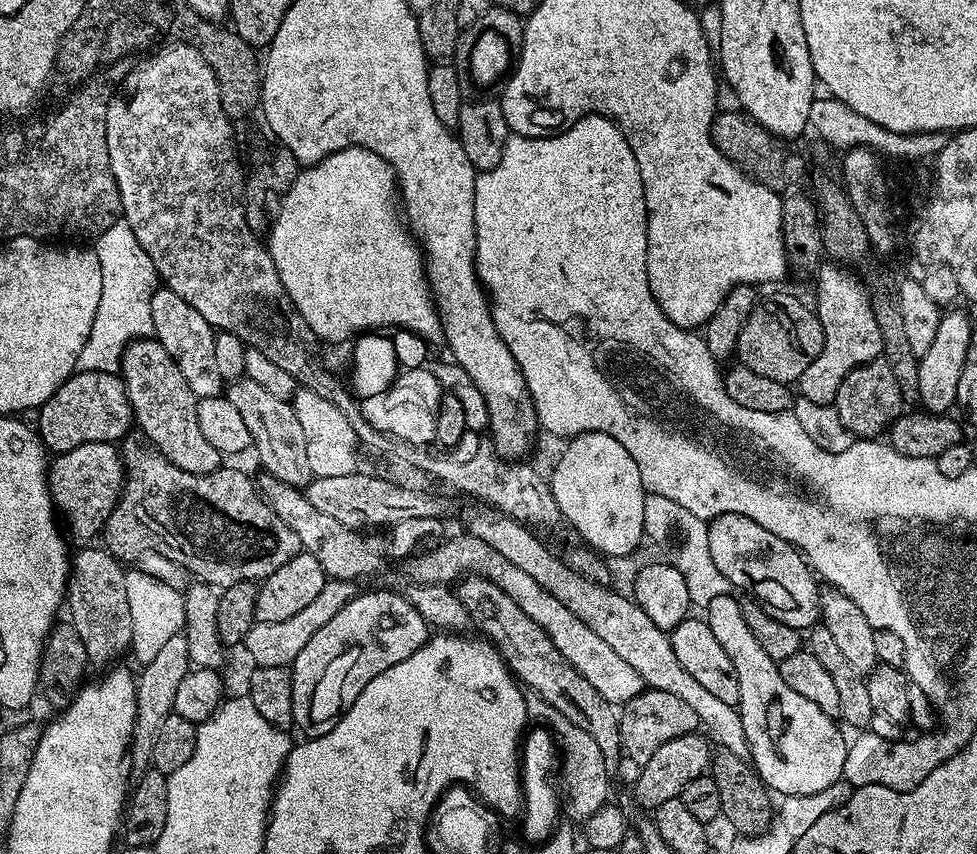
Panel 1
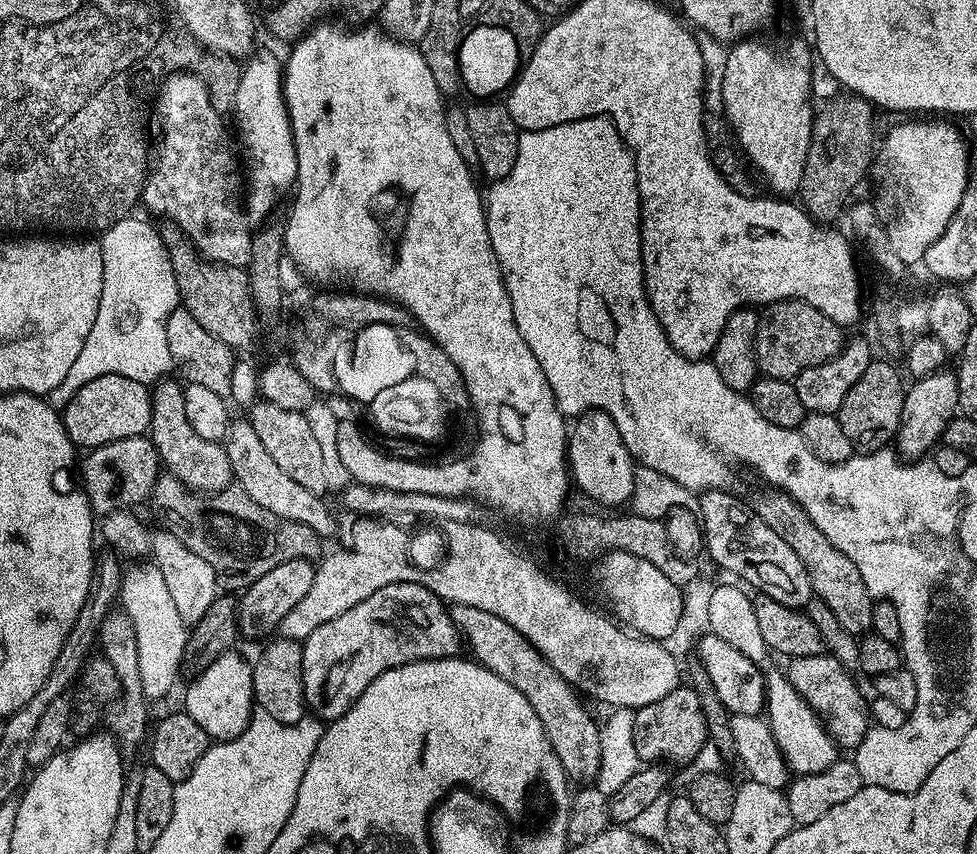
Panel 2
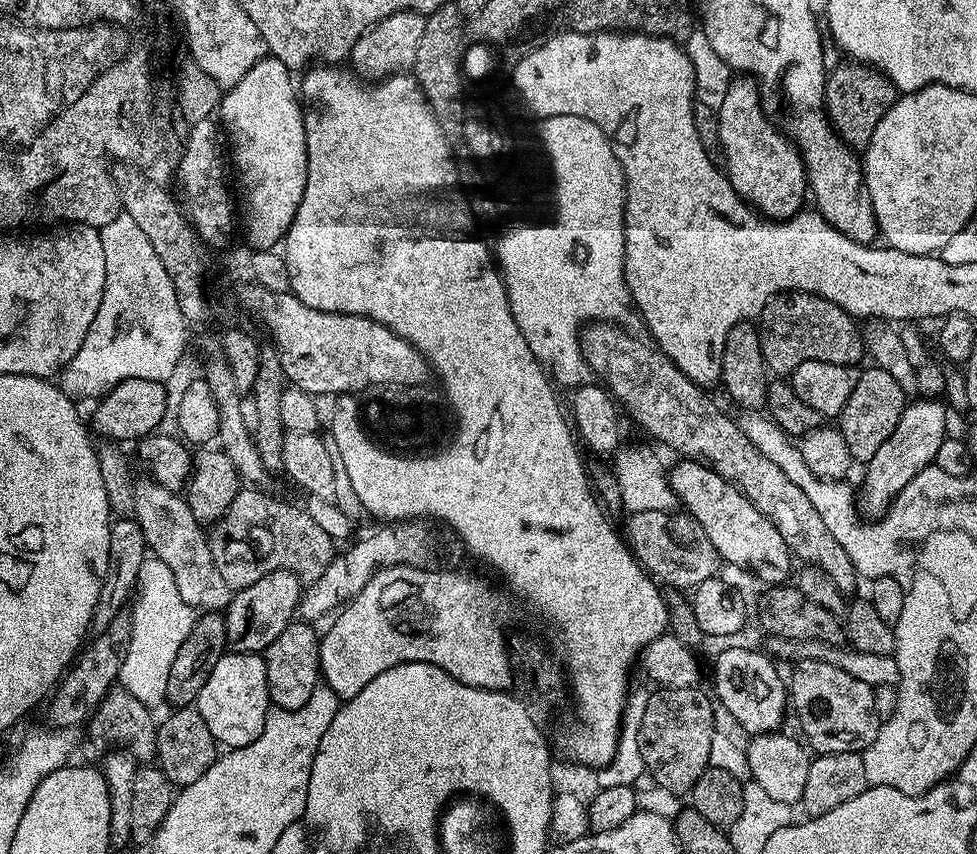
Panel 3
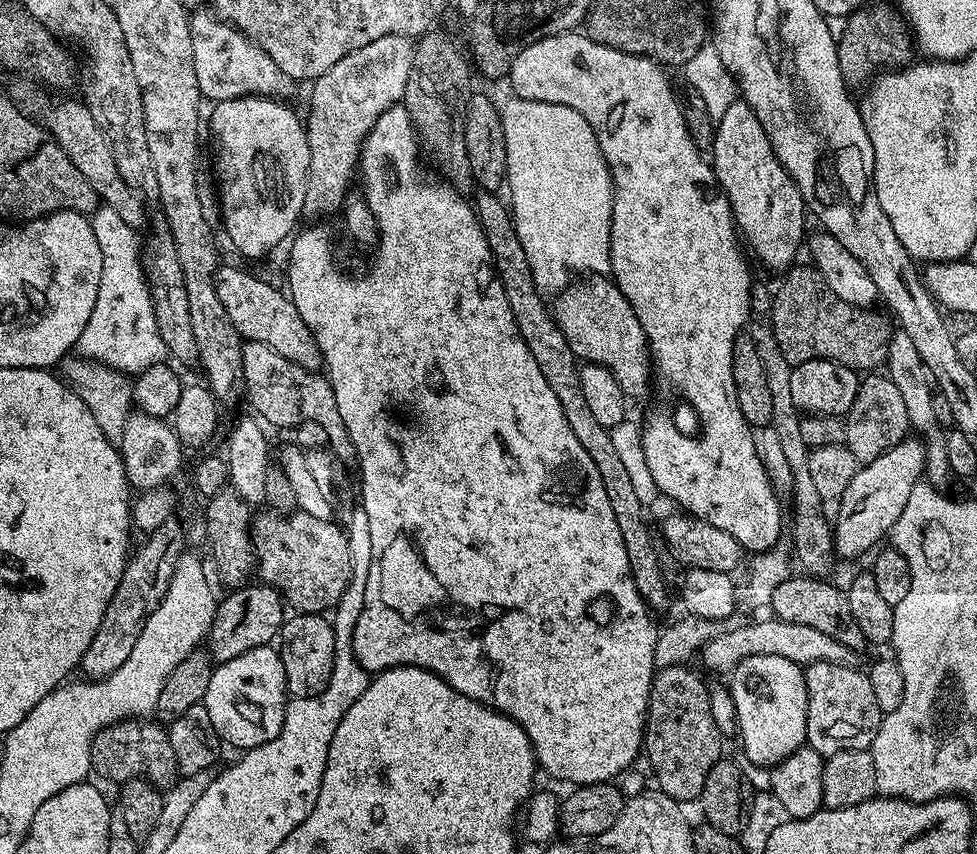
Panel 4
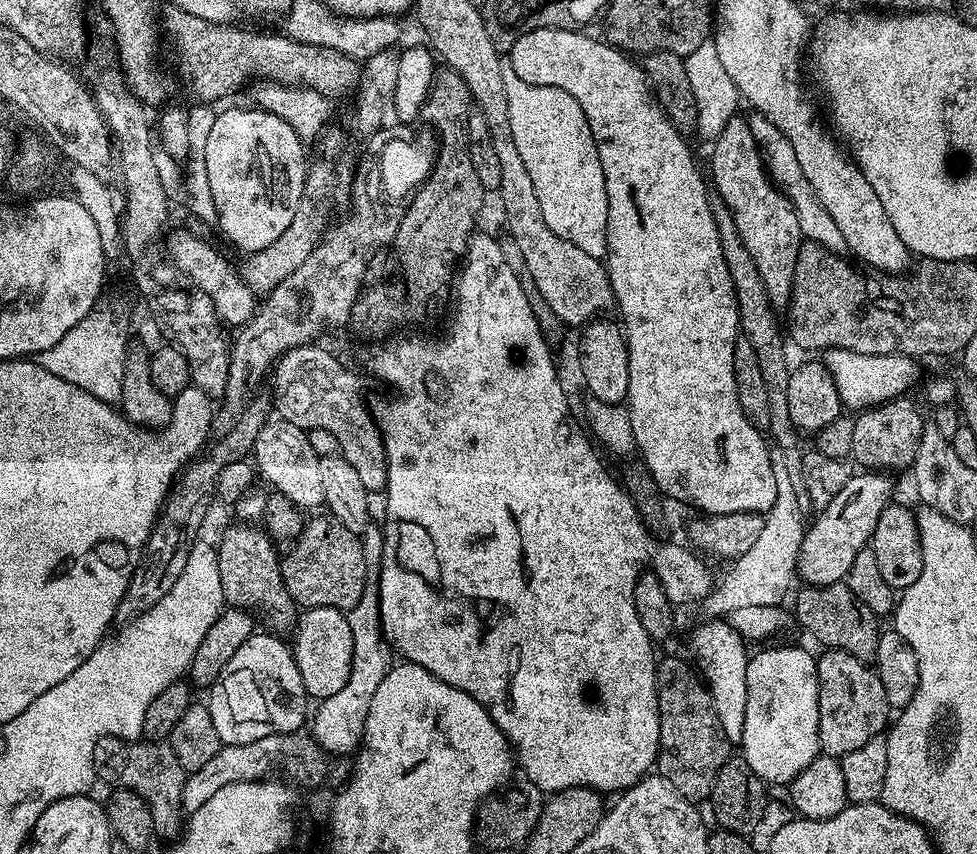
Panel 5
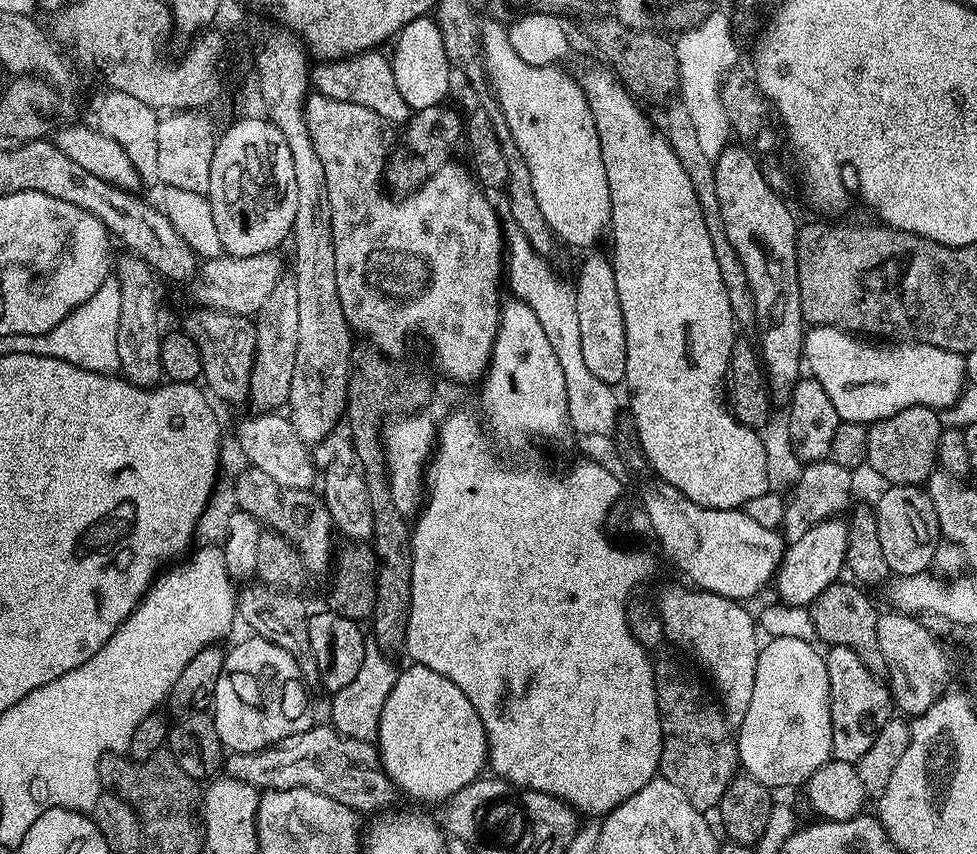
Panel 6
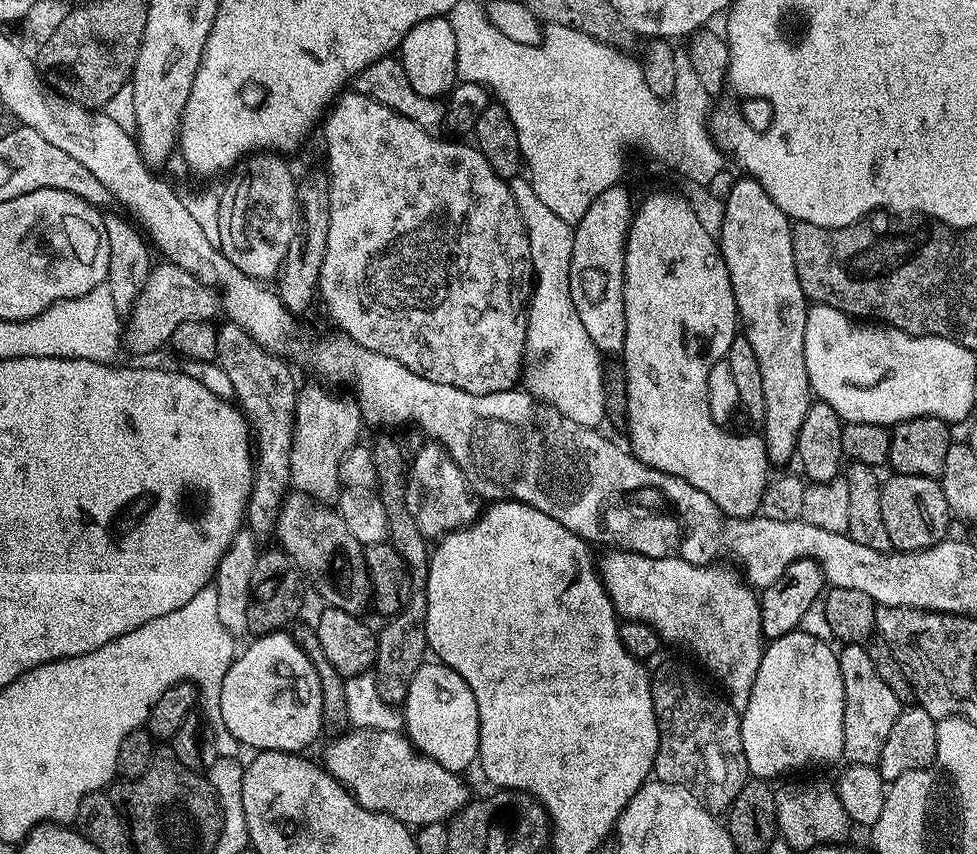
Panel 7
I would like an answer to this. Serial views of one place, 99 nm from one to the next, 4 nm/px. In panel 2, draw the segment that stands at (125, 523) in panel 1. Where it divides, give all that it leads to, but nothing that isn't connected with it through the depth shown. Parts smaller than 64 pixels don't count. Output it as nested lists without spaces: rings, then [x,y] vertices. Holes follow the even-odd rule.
[[[161,474],[156,479],[154,501],[164,511],[163,527],[173,532],[198,558],[210,562],[216,571],[217,581],[225,589],[249,588],[262,574],[274,570],[284,560],[319,561],[322,556],[322,538],[302,526],[302,522],[290,522],[262,510],[246,490],[233,482],[220,492],[201,494],[187,488],[174,475]]]

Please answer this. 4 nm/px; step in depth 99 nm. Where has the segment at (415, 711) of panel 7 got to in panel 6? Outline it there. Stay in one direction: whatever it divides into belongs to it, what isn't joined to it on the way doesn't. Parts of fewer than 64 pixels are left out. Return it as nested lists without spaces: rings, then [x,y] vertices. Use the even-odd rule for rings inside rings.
[[[412,662],[407,666],[409,668],[405,672],[401,671],[397,675],[390,696],[382,706],[378,733],[380,761],[384,763],[385,774],[399,791],[401,788],[406,795],[413,796],[416,800],[444,802],[485,771],[488,764],[488,739],[482,718],[478,718],[478,710],[474,710],[470,698],[462,694],[453,680],[438,674],[438,670],[432,670],[425,664]]]

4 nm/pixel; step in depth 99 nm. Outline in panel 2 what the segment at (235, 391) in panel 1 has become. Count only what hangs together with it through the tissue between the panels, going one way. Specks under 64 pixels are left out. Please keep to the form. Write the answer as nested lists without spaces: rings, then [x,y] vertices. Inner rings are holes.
[[[260,398],[251,408],[247,409],[246,418],[254,426],[254,431],[258,433],[258,438],[262,446],[278,462],[278,466],[294,482],[299,482],[306,486],[314,494],[323,497],[329,491],[326,482],[326,465],[322,459],[322,449],[318,447],[318,441],[314,439],[314,434],[310,430],[310,422],[307,415],[294,410],[282,410],[282,406],[274,406],[274,402]]]

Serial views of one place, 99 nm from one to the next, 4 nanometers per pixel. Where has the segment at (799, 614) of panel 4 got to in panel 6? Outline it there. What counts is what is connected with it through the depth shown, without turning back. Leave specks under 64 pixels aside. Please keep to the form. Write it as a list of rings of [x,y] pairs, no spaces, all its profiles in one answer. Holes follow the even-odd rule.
[[[844,583],[831,584],[826,590],[822,590],[822,594],[818,594],[815,604],[811,605],[810,611],[814,618],[816,635],[821,641],[825,640],[825,645],[837,644],[854,650],[872,673],[881,678],[887,677],[886,658],[882,658],[882,650],[878,646],[878,626],[876,625],[878,608],[872,605],[872,600],[864,593],[867,591],[863,587],[855,583],[852,583],[853,585]]]

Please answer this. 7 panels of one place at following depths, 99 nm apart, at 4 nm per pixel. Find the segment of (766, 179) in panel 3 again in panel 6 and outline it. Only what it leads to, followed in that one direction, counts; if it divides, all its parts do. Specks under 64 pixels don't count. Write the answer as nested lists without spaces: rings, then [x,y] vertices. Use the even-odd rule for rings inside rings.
[[[739,142],[729,143],[722,150],[715,163],[716,182],[719,209],[722,210],[723,225],[726,226],[730,245],[742,262],[749,279],[750,290],[754,294],[756,307],[756,332],[758,351],[769,380],[770,391],[777,401],[787,401],[792,394],[792,388],[802,376],[802,357],[804,355],[804,338],[806,325],[802,318],[802,302],[798,290],[798,266],[796,265],[796,230],[798,220],[792,217],[783,195],[775,192],[766,182],[761,161],[745,145]]]

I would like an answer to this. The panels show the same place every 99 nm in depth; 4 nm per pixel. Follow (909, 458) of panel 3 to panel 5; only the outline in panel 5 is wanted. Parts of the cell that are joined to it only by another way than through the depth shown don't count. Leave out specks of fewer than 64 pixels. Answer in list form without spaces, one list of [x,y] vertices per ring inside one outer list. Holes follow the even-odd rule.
[[[860,470],[850,477],[846,486],[838,490],[834,502],[830,502],[819,513],[816,521],[807,525],[797,556],[796,571],[799,579],[808,586],[830,586],[839,584],[847,577],[854,558],[863,548],[869,547],[874,526],[882,510],[888,507],[892,484],[880,470]]]

